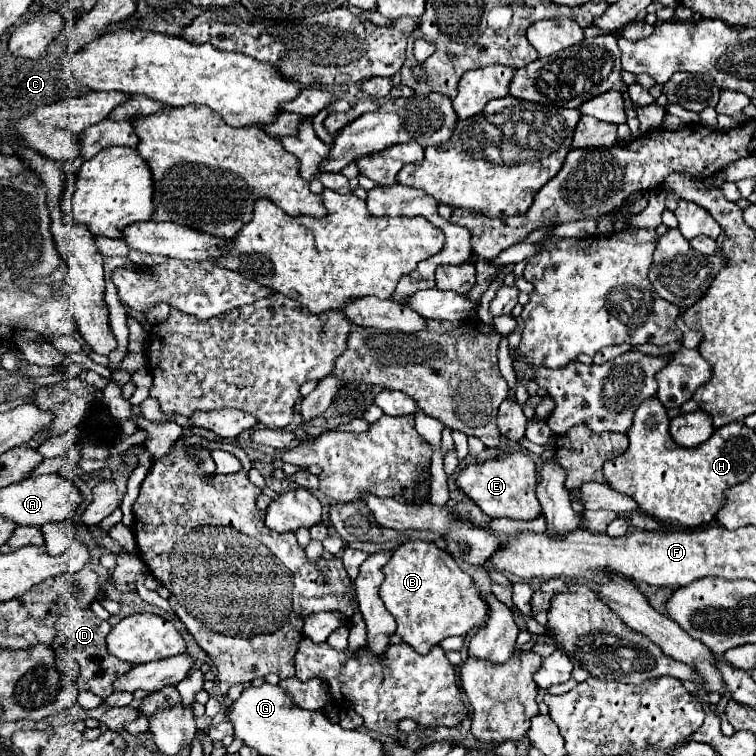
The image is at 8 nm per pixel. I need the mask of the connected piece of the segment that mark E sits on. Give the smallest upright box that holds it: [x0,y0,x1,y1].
[457,451,541,519]

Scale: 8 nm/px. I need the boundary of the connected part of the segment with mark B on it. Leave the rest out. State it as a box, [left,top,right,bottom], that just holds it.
[380,541,487,655]

